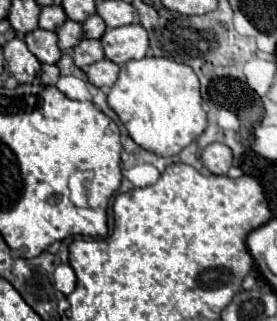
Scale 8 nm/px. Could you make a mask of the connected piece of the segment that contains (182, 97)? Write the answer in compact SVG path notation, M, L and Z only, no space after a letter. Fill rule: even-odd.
M148 37L146 56L120 66L120 76L108 94L108 106L118 114L138 146L158 156L174 156L206 128L200 84L190 66L154 56L150 50Z

